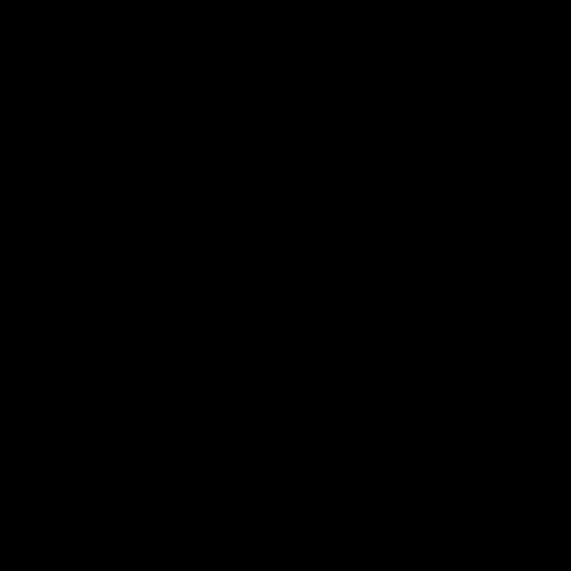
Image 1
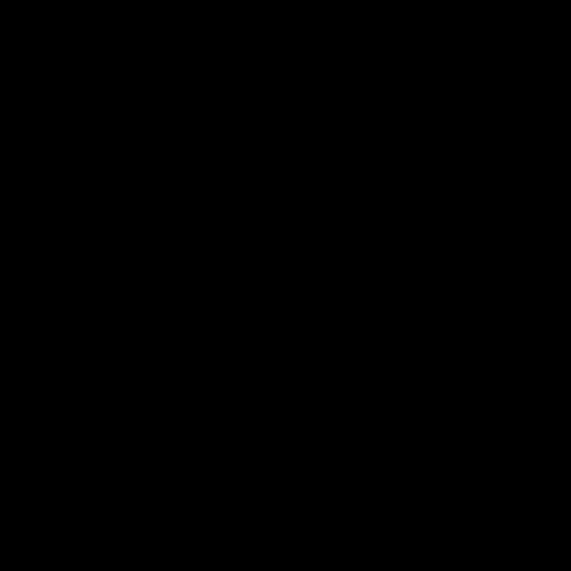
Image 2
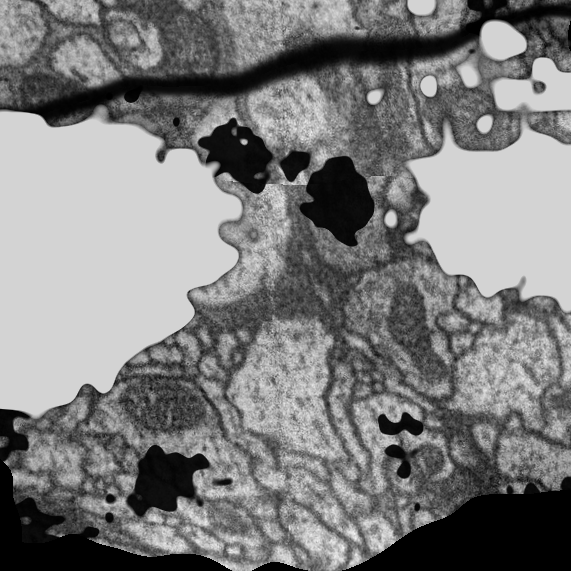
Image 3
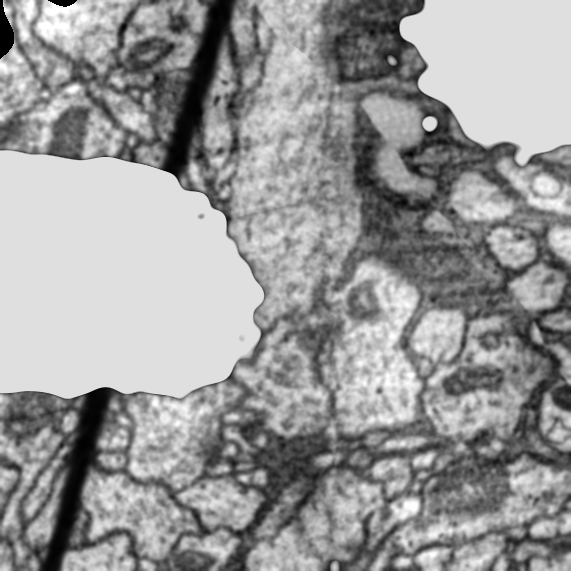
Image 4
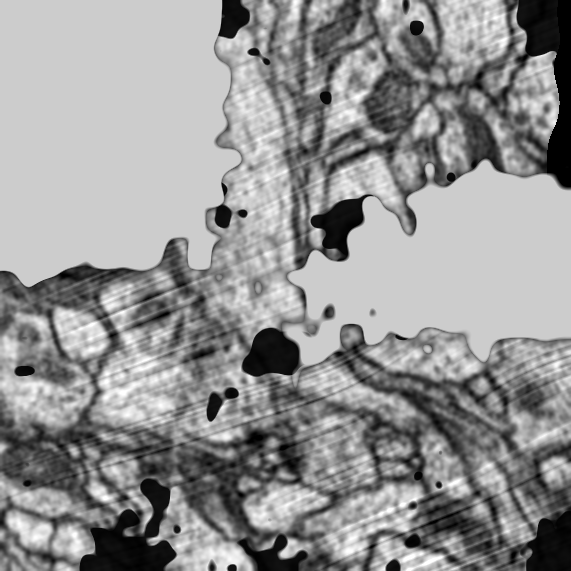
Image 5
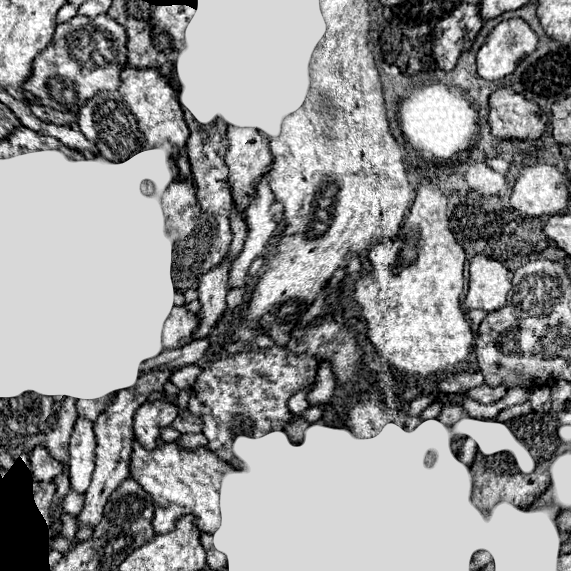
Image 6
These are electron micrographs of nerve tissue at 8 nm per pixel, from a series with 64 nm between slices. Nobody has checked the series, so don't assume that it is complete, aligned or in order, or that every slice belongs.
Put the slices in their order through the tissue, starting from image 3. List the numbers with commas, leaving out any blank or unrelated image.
3, 6, 4, 5

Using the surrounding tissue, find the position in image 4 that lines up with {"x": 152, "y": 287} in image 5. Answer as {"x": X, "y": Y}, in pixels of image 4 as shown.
{"x": 370, "y": 288}

